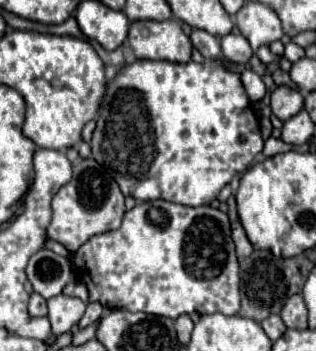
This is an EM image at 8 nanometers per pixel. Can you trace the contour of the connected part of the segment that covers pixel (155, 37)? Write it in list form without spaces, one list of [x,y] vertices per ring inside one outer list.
[[[175,18],[165,22],[141,20],[129,28],[129,46],[135,58],[167,60],[167,62],[189,62],[191,42],[183,34],[183,24]]]

